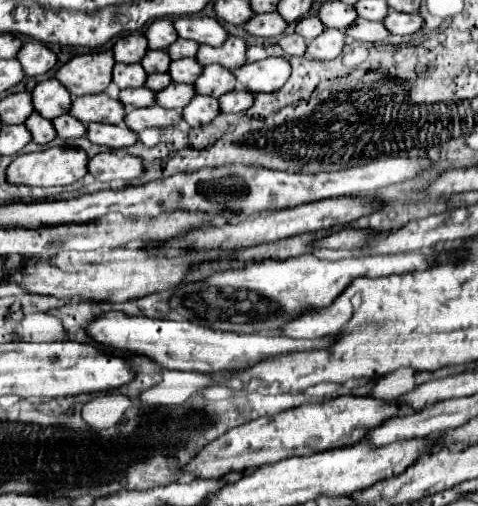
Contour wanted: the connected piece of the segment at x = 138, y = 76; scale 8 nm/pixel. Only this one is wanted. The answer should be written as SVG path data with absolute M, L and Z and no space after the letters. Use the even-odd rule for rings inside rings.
M114 64L112 82L118 88L140 88L146 82L146 72L140 64Z

